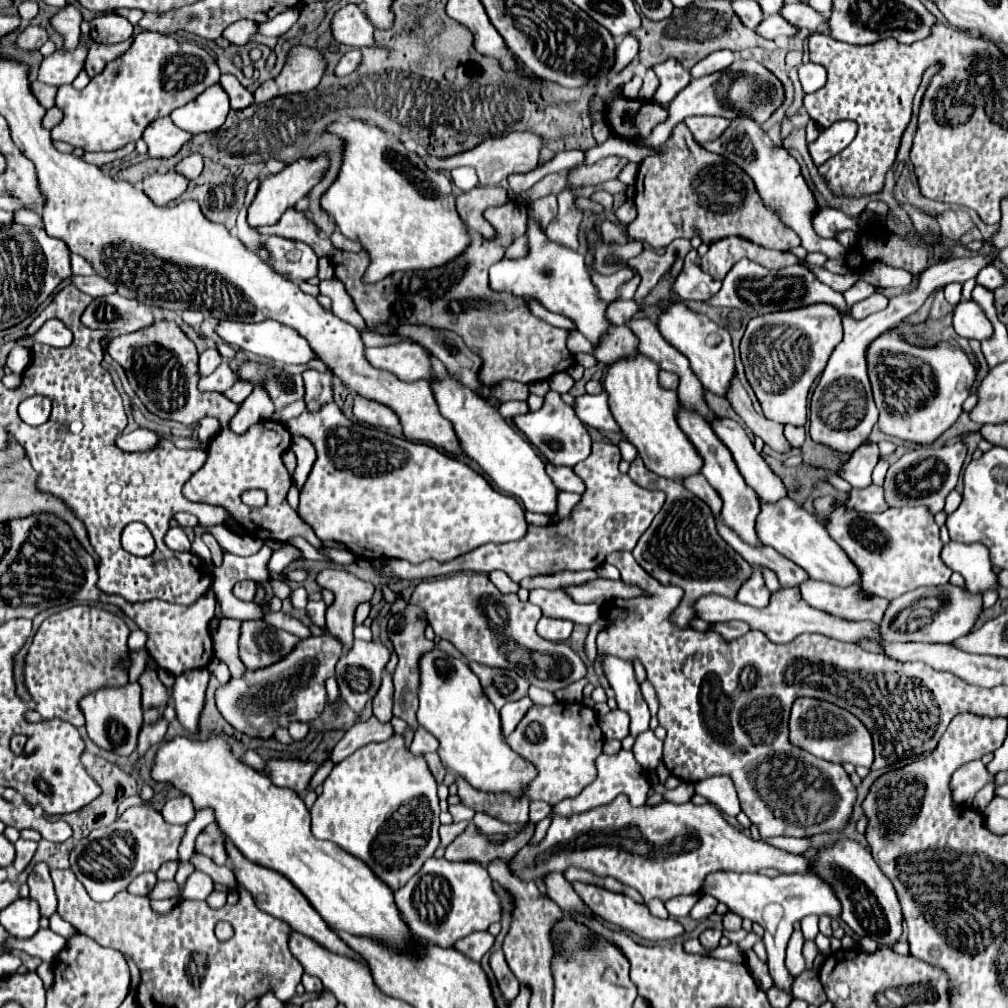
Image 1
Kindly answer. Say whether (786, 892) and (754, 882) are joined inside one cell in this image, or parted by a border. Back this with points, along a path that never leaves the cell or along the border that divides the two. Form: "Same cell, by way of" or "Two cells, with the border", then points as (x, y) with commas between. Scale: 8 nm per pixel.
Same cell, by way of (770, 891)

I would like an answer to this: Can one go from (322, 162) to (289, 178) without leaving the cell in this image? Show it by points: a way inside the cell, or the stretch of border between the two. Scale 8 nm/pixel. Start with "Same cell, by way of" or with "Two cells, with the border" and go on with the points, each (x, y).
Same cell, by way of (305, 174)

